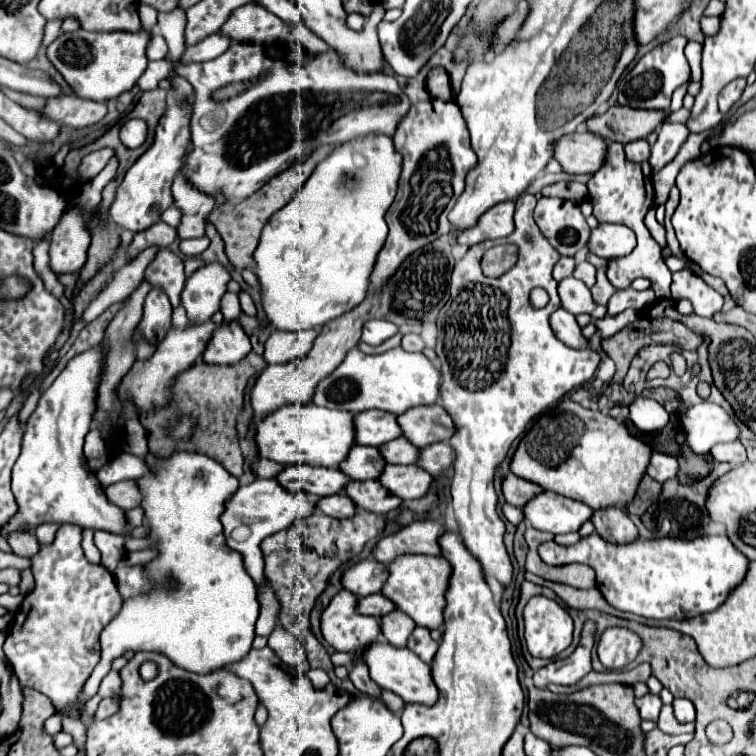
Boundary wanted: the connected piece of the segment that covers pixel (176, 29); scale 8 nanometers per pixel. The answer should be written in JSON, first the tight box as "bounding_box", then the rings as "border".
{"bounding_box":[155,8,185,60],"border":[[[175,8],[171,12],[159,12],[155,30],[163,34],[163,38],[169,44],[169,56],[171,60],[181,60],[185,54],[185,10]]]}

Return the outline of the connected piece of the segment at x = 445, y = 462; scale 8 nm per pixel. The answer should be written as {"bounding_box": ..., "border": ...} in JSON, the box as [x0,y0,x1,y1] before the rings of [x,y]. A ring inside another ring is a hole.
{"bounding_box":[419,442,455,476],"border":[[[447,442],[431,444],[423,448],[423,456],[419,456],[419,466],[431,472],[433,476],[439,476],[443,470],[451,468],[455,464],[455,452]]]}

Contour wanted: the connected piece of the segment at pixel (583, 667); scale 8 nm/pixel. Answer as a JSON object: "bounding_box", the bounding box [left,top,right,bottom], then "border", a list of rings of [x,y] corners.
{"bounding_box":[533,634,593,688],"border":[[[583,634],[577,650],[569,658],[549,662],[545,668],[535,672],[533,676],[535,686],[545,688],[549,682],[563,684],[563,686],[577,684],[585,674],[593,670],[591,668],[591,648],[593,648],[591,634]]]}

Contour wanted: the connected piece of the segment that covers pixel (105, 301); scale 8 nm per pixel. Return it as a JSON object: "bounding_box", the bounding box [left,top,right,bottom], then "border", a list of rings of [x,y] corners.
{"bounding_box":[83,248,159,322],"border":[[[147,248],[143,250],[143,254],[139,254],[135,260],[131,260],[129,264],[125,264],[115,278],[109,282],[109,286],[89,304],[89,308],[83,314],[85,322],[95,320],[103,310],[107,310],[111,304],[115,302],[125,302],[143,282],[143,272],[147,268],[147,264],[153,260],[155,252],[159,248]]]}

